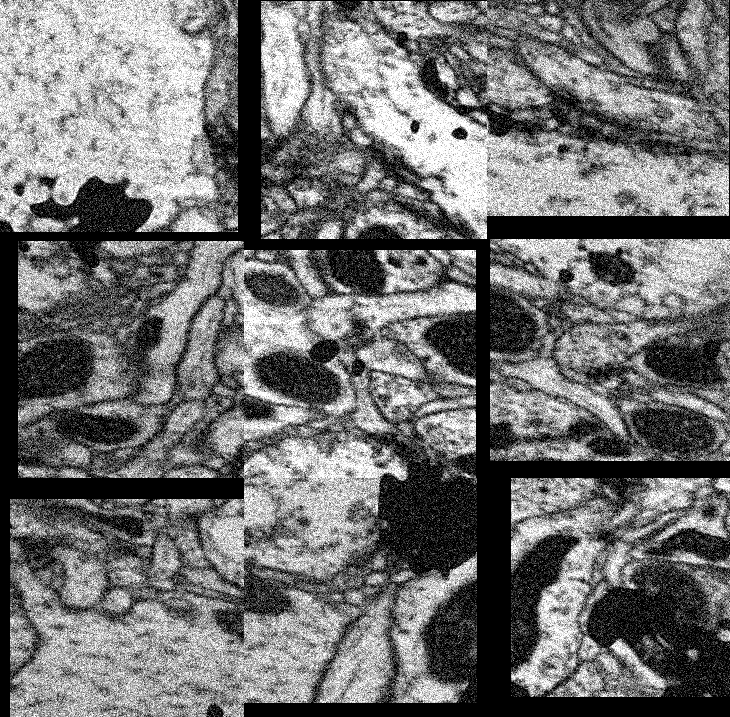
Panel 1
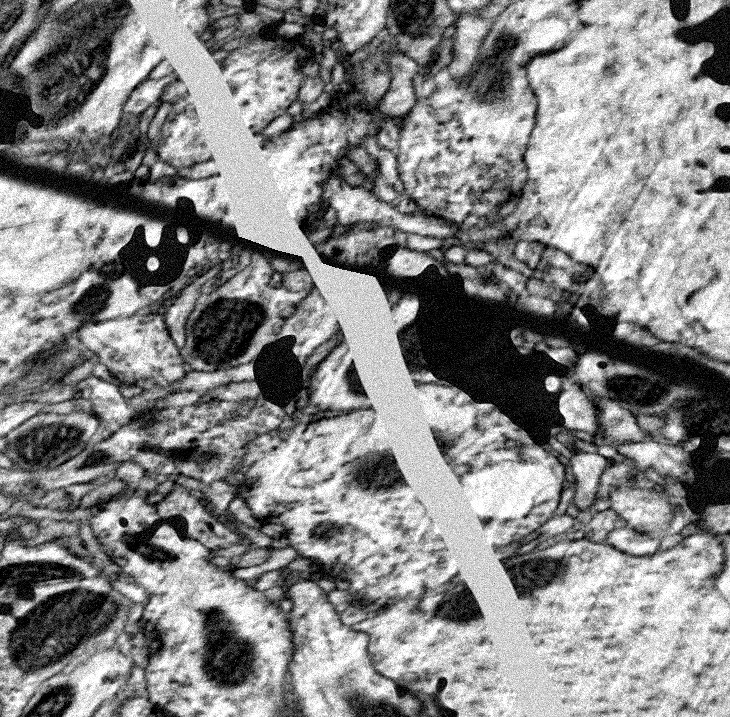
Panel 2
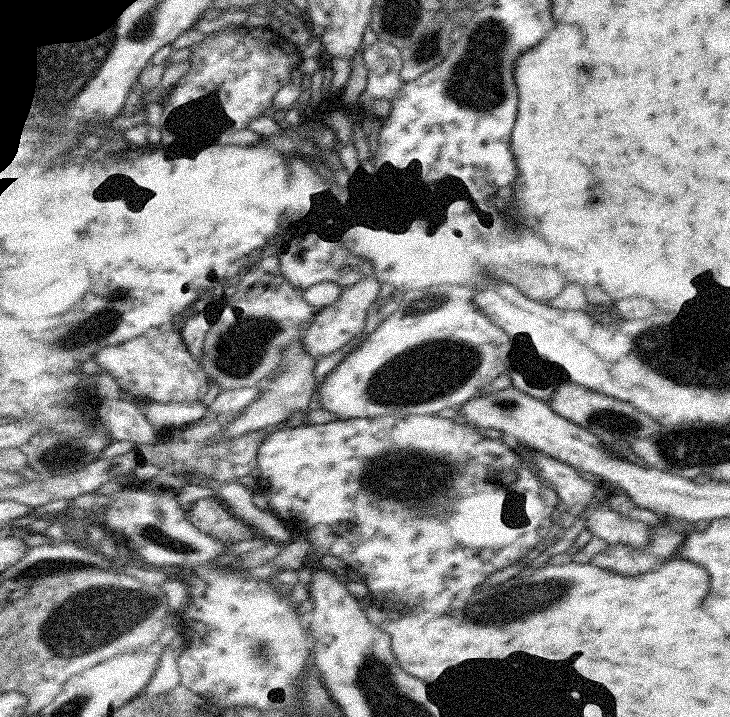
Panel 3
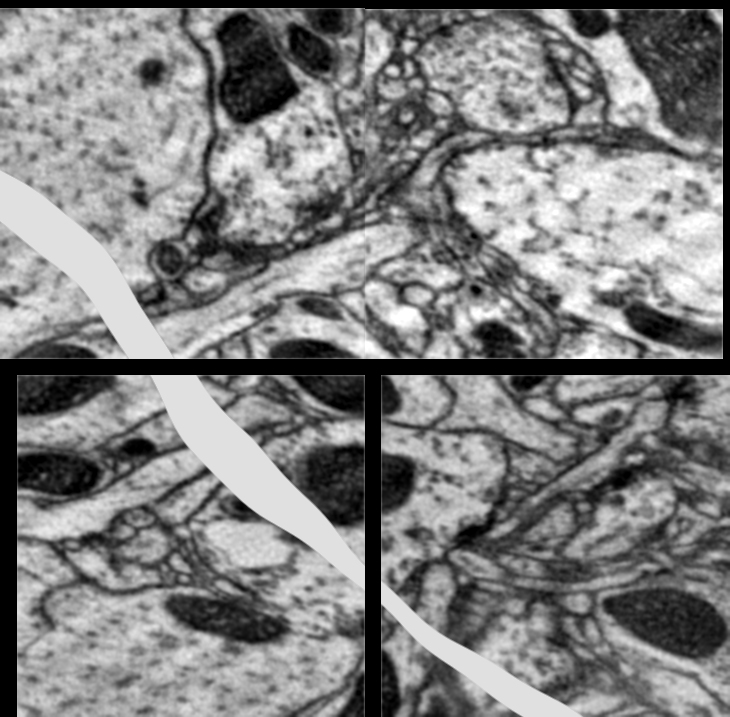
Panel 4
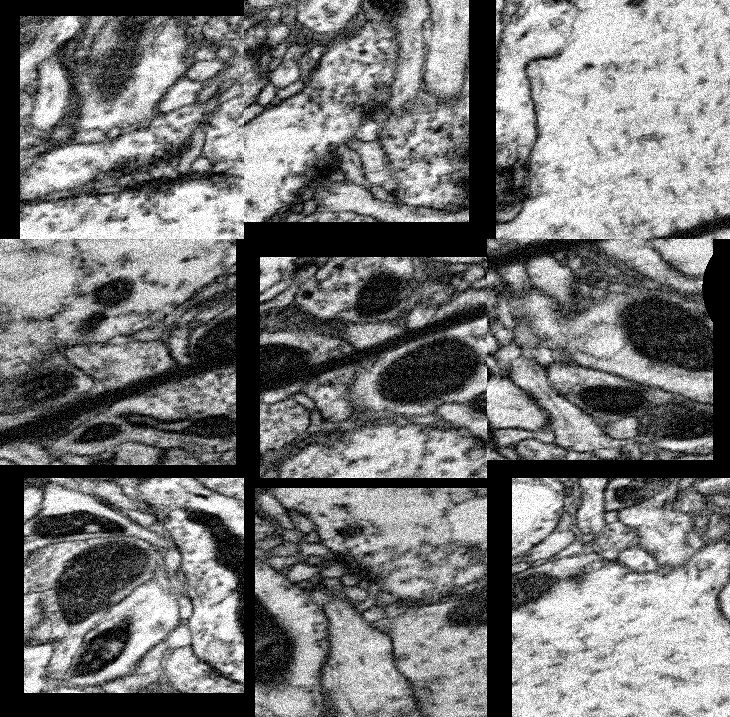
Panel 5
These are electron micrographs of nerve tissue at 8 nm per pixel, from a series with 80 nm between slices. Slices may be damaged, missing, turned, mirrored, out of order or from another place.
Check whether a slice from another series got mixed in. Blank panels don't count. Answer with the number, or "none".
none

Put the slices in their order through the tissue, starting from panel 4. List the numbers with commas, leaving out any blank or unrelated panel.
4, 3, 2, 5, 1

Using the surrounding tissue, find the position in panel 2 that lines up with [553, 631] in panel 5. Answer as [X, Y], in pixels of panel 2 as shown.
[552, 620]

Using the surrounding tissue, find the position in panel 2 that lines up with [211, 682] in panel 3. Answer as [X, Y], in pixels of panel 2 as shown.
[179, 692]

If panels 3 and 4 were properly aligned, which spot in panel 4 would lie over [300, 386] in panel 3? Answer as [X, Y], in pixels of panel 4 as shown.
[459, 395]

